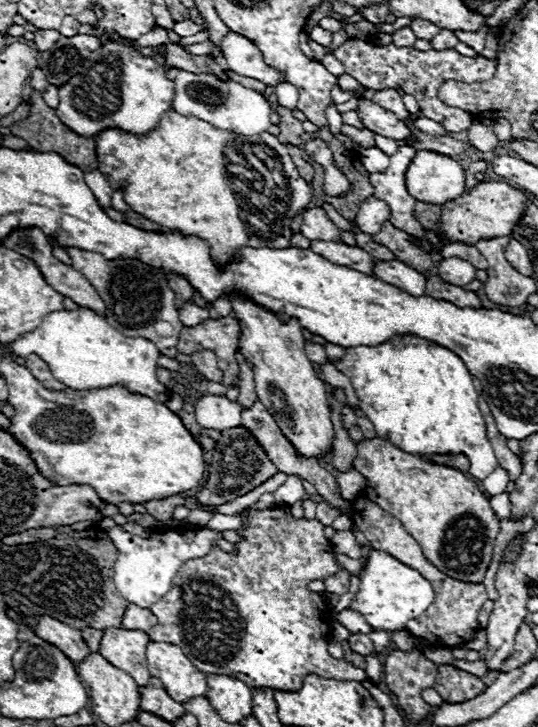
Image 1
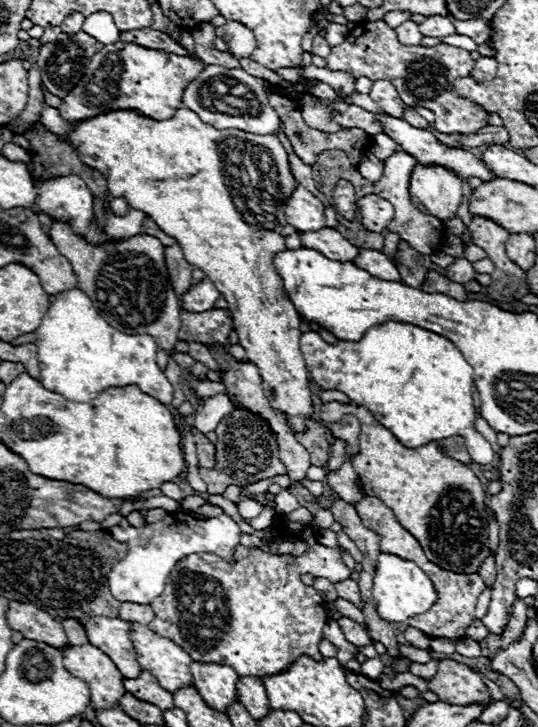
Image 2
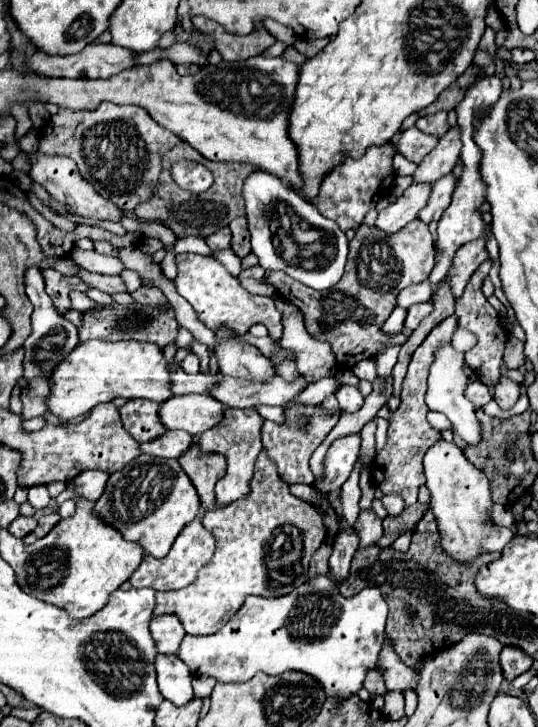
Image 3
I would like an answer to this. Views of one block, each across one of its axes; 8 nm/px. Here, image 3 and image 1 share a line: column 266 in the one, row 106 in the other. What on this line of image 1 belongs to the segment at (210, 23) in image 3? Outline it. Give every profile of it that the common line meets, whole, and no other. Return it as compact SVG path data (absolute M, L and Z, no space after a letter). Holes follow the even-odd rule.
M32 90L30 104L32 104L30 106L32 114L26 120L22 120L22 122L18 122L18 124L14 124L10 128L14 136L24 138L28 142L28 146L38 150L38 152L56 152L56 154L60 154L66 162L72 162L74 166L80 166L80 170L84 170L84 172L92 172L92 170L98 168L96 148L94 148L94 140L92 138L80 138L80 134L76 134L68 126L64 126L56 118L56 112L44 104L44 98L42 98L40 92Z

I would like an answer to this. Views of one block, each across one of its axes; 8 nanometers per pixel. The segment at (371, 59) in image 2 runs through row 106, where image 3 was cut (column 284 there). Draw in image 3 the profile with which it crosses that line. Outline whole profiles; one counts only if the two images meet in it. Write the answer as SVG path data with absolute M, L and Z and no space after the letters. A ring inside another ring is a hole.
M302 404L292 406L284 414L286 414L286 422L282 426L278 426L270 420L264 420L264 424L262 424L262 446L268 452L268 458L272 462L276 462L280 476L286 484L296 484L296 482L312 484L314 474L308 466L308 460L320 444L320 430L326 430L326 424L336 424L338 416L326 414L320 406L302 406Z

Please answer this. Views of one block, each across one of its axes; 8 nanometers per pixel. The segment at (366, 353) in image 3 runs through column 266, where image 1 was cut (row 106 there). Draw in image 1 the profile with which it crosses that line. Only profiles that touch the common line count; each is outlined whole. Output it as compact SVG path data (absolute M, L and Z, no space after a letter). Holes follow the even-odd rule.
M276 106L274 112L280 116L280 136L278 139L283 144L292 144L299 146L301 143L301 136L304 134L304 128L300 120L296 120L292 116L292 112L284 106Z

